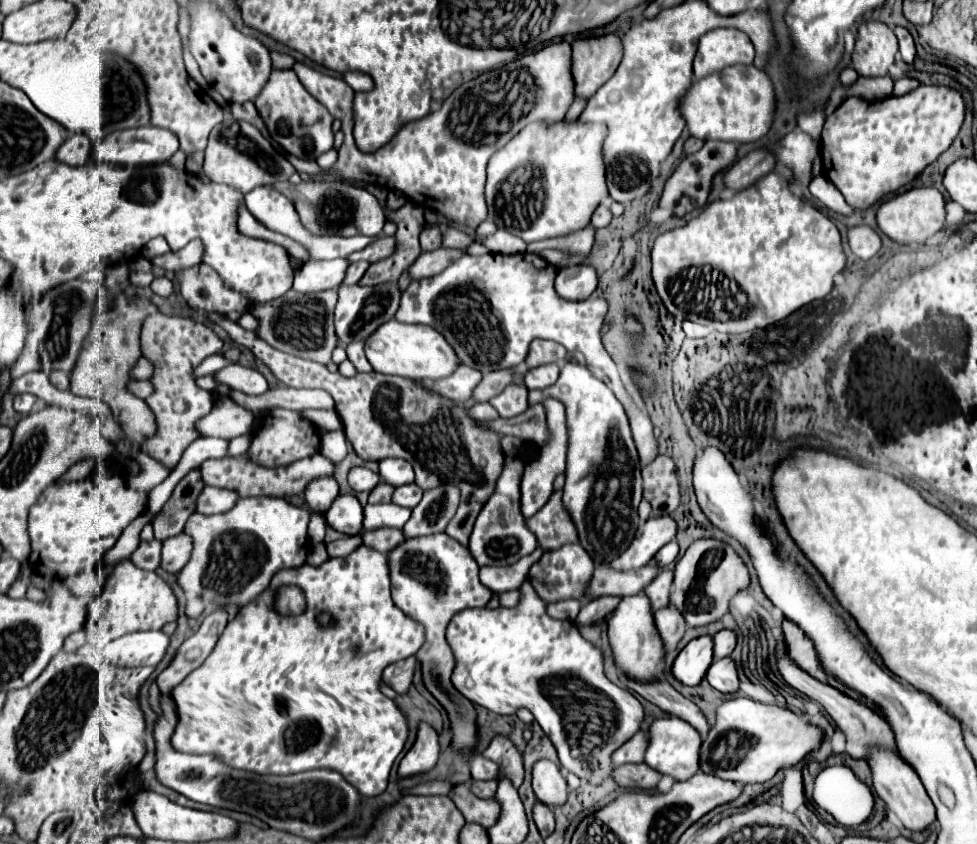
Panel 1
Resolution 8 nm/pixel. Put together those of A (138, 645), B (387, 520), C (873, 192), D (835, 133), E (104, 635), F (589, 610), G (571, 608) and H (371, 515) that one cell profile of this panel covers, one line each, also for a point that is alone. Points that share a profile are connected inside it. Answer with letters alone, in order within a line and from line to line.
A
B H
C D
E
F
G

